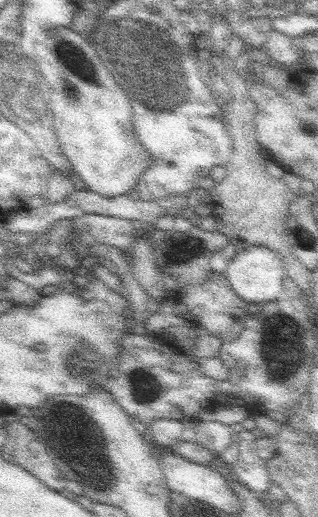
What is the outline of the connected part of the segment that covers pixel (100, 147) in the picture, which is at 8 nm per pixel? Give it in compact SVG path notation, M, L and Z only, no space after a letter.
M21 24L17 46L33 62L41 60L41 76L47 80L51 90L45 98L51 106L55 134L63 154L67 156L73 172L85 184L87 192L95 192L103 198L117 198L135 190L137 180L153 164L153 158L135 136L129 100L99 60L93 42L81 38L81 34L71 28L61 26L41 30L23 28Z

